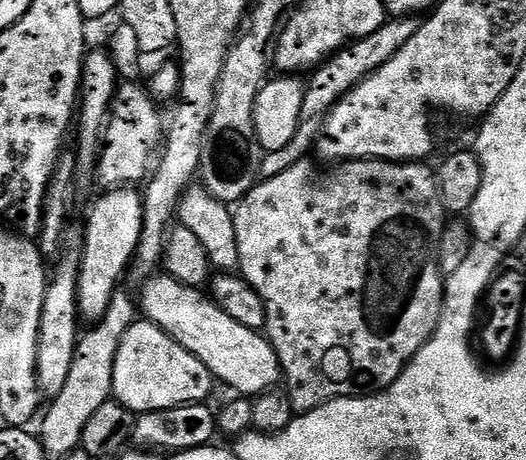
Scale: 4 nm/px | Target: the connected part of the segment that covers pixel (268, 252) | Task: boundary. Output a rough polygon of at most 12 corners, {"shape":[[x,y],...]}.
{"shape":[[308,158],[233,211],[293,410],[435,333],[432,166]]}

